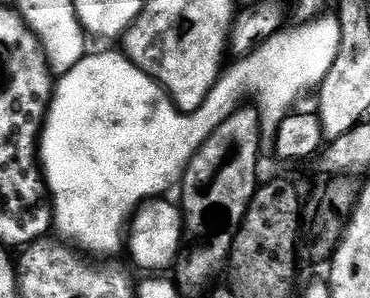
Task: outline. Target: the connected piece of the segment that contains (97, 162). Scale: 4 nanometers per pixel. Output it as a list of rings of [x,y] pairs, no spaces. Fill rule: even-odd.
[[[322,16],[306,19],[310,21],[303,25],[291,24],[283,28],[254,52],[235,60],[235,65],[223,72],[202,106],[194,113],[181,113],[166,90],[132,64],[122,51],[91,52],[70,71],[59,76],[54,95],[50,98],[50,112],[46,114],[40,142],[40,164],[54,206],[54,225],[63,233],[59,234],[67,242],[77,243],[83,250],[91,249],[86,250],[91,254],[114,253],[118,248],[123,248],[124,228],[135,210],[143,202],[165,194],[162,192],[181,178],[194,152],[209,139],[216,127],[220,127],[220,123],[224,123],[224,119],[243,108],[247,102],[258,100],[261,120],[278,126],[288,116],[289,105],[301,93],[308,92],[310,88],[311,92],[321,85],[328,71],[332,71],[332,63],[336,63],[336,55],[340,51],[340,23],[337,16]]]

